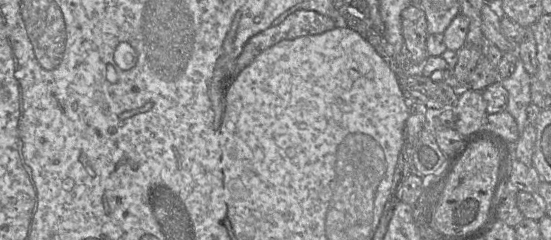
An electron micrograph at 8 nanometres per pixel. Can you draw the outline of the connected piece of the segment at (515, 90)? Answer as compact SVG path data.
M518 59L515 71L509 78L498 80L508 91L506 111L515 119L520 135L528 123L527 108L531 100L531 79L524 64Z

